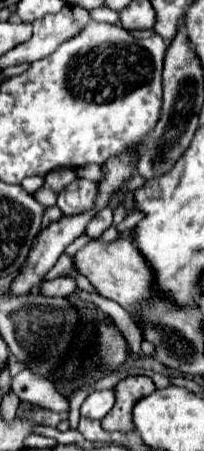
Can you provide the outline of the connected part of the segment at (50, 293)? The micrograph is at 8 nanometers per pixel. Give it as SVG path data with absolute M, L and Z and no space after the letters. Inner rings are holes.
M59 277L59 279L53 279L53 281L45 281L39 289L41 295L45 297L67 297L73 293L75 289L75 281L73 279L65 279L65 277Z

